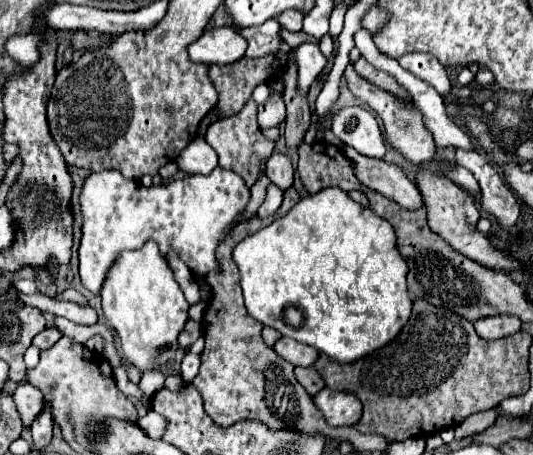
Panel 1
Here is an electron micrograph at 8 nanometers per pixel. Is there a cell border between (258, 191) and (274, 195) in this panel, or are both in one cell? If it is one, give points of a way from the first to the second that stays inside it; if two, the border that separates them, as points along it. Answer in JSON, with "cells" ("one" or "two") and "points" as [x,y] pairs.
{"cells":"two","points":[[257,215],[257,210],[264,202],[266,189],[271,182]]}

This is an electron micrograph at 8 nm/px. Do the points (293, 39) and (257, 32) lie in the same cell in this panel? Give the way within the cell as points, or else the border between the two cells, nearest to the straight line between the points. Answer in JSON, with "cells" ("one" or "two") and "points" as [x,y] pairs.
{"cells":"two","points":[[282,29],[280,33],[281,40],[284,40],[291,47],[291,49]]}

